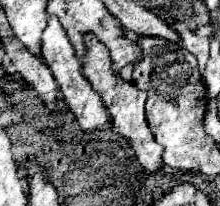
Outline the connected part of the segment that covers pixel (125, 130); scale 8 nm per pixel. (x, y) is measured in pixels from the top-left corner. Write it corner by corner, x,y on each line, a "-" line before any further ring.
86,36
86,46
88,46
88,52
86,56
80,60
82,62
82,72
84,76
90,80
92,88
96,90
96,94
100,96
102,104
108,108
110,112
110,118
112,118
112,126
114,130
128,138
128,144
130,148
134,150
144,174
152,174
156,170
162,170
164,168
164,162
162,162
162,152
164,148
154,140
148,124
146,124
146,118
144,118
144,102
146,102
146,92
138,90
134,84
128,84
120,78
116,78
114,70
110,68
110,54
108,50
104,48
104,44
100,44
98,40
90,40
90,36

